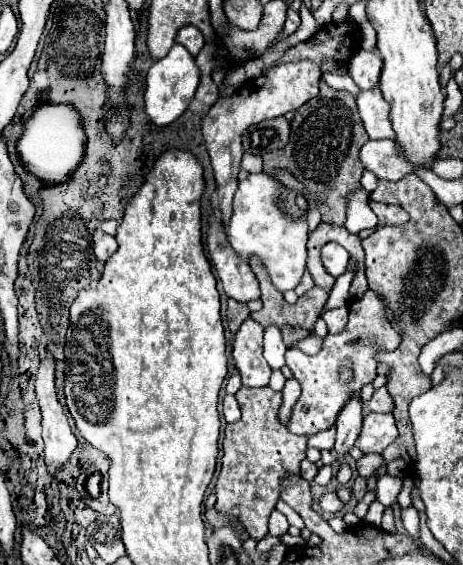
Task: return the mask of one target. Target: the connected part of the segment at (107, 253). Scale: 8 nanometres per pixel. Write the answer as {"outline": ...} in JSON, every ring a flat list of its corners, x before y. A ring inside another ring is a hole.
{"outline":[[101,229,93,233,93,251,99,261,107,261,117,251,117,241,111,235,105,235]]}

